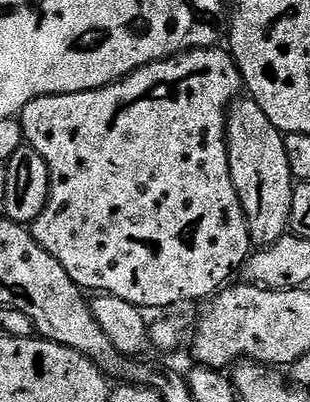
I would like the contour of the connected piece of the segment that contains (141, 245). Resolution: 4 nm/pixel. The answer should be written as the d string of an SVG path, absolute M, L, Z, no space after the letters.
M208 48L186 50L184 54L162 58L159 62L137 68L126 78L112 82L110 86L76 94L50 94L29 103L21 115L23 136L26 145L33 147L49 168L49 200L41 216L37 216L37 220L29 226L37 244L41 244L41 248L45 248L45 252L49 252L49 256L53 256L53 260L57 260L57 264L61 264L61 268L69 272L71 279L83 291L112 294L121 300L129 300L129 304L147 312L159 310L162 306L175 306L178 302L195 302L198 298L207 300L218 294L234 279L231 277L234 276L235 269L238 266L240 269L246 263L253 250L247 217L241 208L237 188L233 188L227 155L227 112L243 89L243 78L230 53L223 48Z

